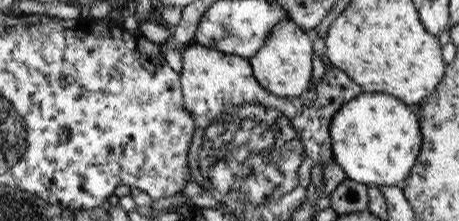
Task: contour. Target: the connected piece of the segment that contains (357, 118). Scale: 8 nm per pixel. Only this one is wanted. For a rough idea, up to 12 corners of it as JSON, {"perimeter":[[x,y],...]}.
{"perimeter":[[363,92],[331,121],[333,158],[402,186],[423,137],[412,107]]}

